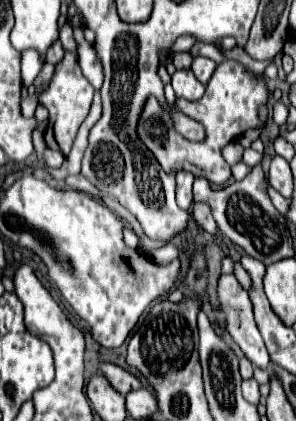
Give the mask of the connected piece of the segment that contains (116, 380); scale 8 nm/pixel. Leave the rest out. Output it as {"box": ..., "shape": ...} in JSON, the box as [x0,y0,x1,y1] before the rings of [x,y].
{"box":[98,363,142,395],"shape":[[[100,363],[100,365],[98,365],[98,371],[100,371],[100,373],[108,379],[108,383],[110,383],[118,393],[122,393],[122,395],[126,395],[126,393],[130,393],[130,391],[142,387],[140,381],[138,381],[132,373],[124,371],[124,369],[118,367],[118,365]]]}

